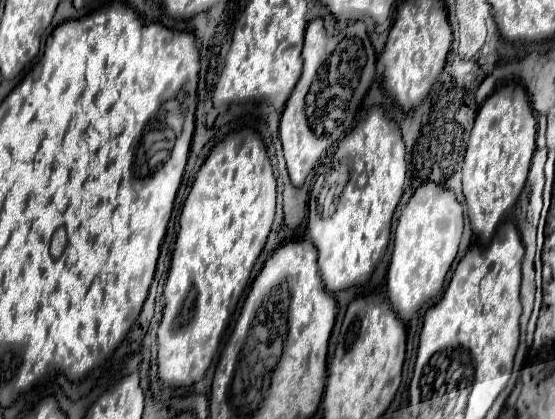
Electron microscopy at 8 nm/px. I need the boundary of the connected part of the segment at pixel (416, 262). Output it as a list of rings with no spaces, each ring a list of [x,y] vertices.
[[[433,182],[419,186],[407,206],[401,210],[391,264],[387,270],[389,302],[401,320],[411,320],[429,298],[439,296],[445,276],[457,256],[461,234],[463,206],[457,202],[455,194]]]

